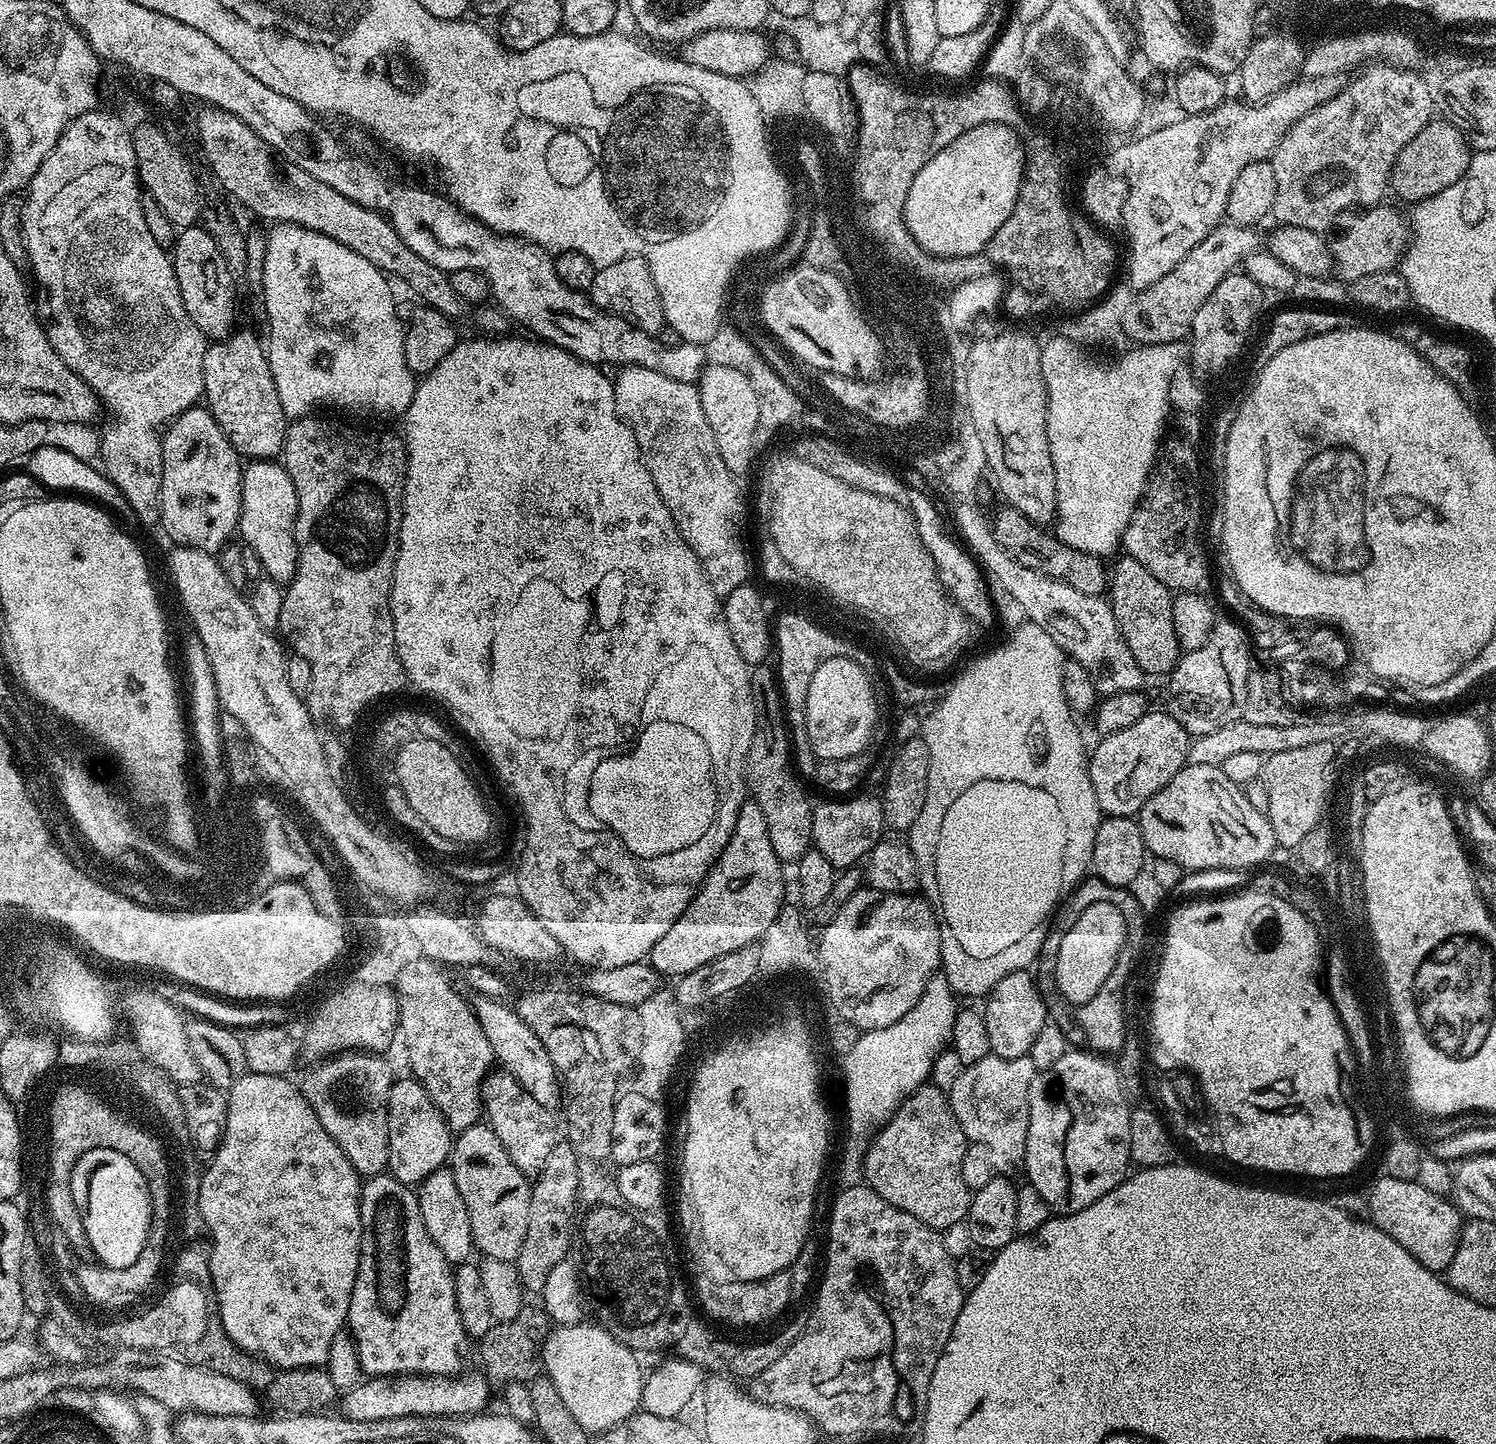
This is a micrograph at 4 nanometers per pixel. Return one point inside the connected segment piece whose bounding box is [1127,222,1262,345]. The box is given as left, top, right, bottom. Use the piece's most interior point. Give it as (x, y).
(1163, 313)

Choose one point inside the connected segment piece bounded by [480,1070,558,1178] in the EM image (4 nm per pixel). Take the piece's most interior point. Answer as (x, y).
(527, 1130)

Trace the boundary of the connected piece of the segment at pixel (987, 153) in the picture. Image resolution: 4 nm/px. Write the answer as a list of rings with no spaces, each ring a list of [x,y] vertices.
[[[979,124],[956,135],[953,141],[934,154],[910,182],[904,203],[904,224],[913,239],[932,256],[976,256],[985,251],[990,238],[1010,217],[1024,180],[1025,145],[1016,137],[1017,129],[1003,124]]]

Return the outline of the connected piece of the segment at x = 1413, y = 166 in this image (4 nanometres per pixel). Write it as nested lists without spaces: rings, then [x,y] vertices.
[[[1433,118],[1410,138],[1410,142],[1406,142],[1406,146],[1402,146],[1402,154],[1398,154],[1392,167],[1391,195],[1415,202],[1442,194],[1446,186],[1454,186],[1454,182],[1466,174],[1473,155],[1468,139],[1447,118]]]

